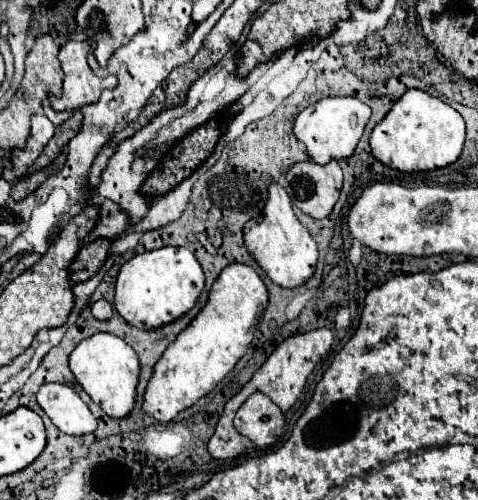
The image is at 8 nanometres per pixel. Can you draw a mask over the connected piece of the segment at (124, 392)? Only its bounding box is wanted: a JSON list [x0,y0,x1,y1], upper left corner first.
[69,332,139,418]

